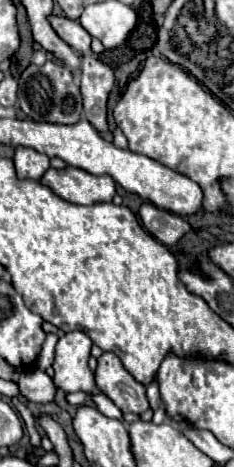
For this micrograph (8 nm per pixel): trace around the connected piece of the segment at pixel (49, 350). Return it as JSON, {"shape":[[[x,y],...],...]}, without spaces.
{"shape":[[[48,333],[48,335],[46,335],[46,341],[44,341],[44,345],[42,345],[42,353],[40,353],[38,361],[36,361],[36,367],[40,367],[42,371],[44,371],[46,367],[50,367],[52,361],[54,361],[56,341],[58,341],[58,335],[56,335],[56,333]]]}

